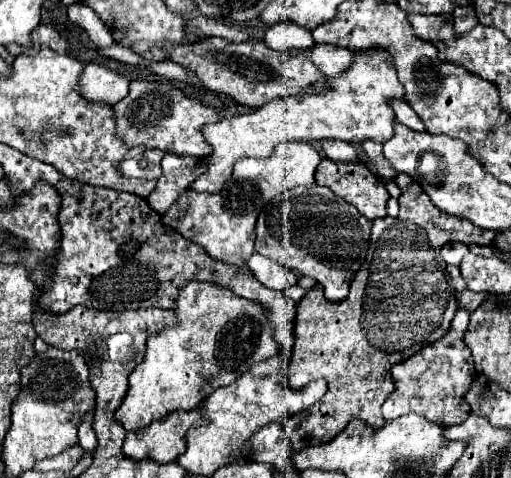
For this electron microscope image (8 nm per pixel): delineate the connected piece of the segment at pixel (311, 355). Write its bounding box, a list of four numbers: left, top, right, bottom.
[283,172,495,450]

